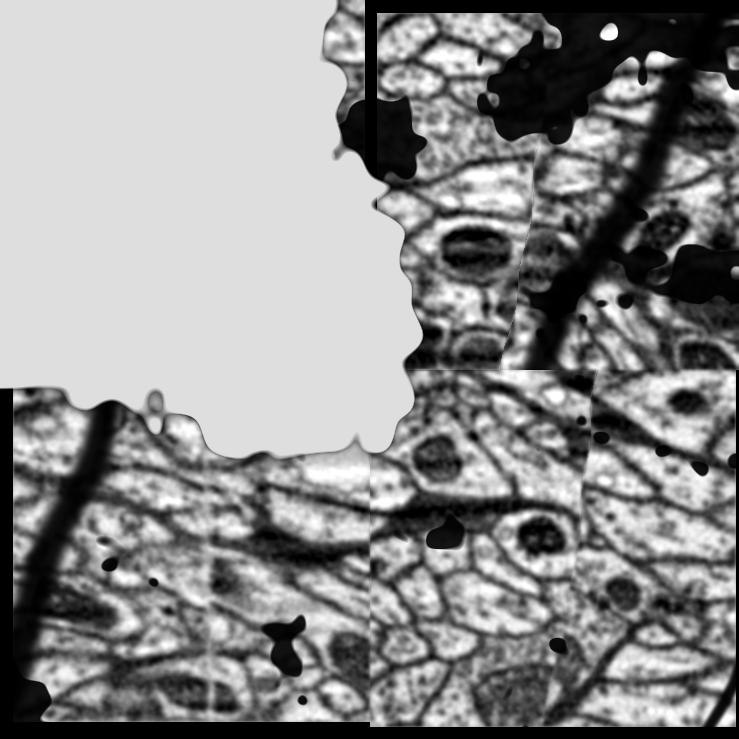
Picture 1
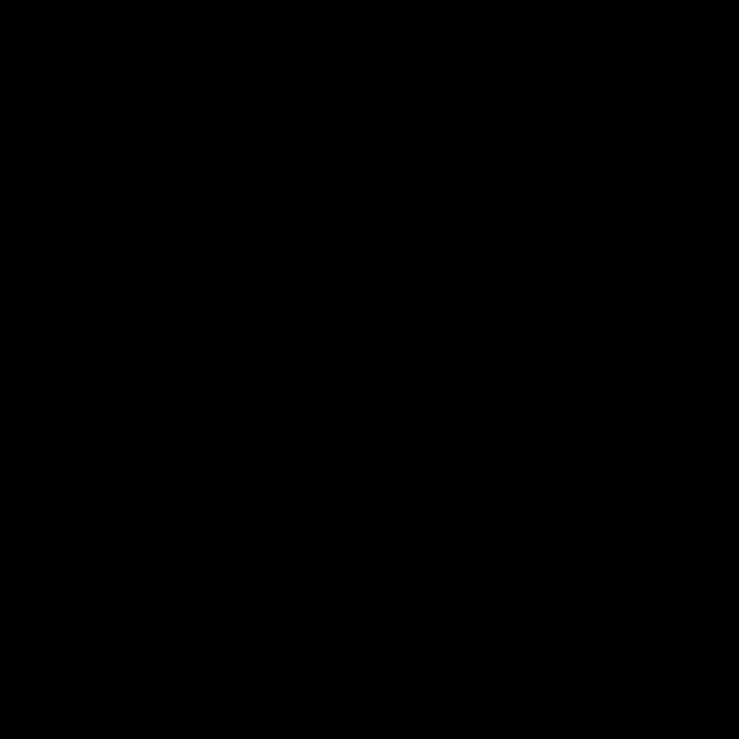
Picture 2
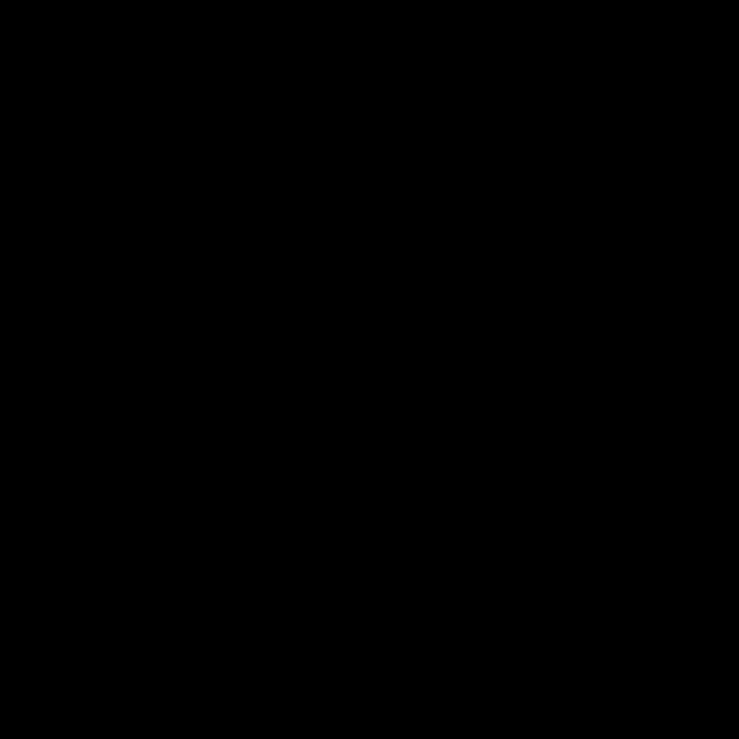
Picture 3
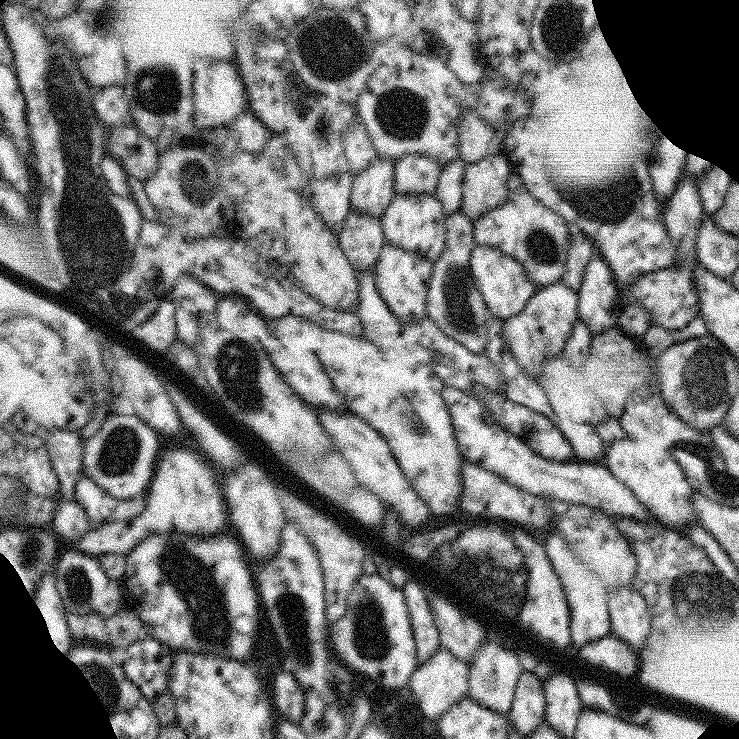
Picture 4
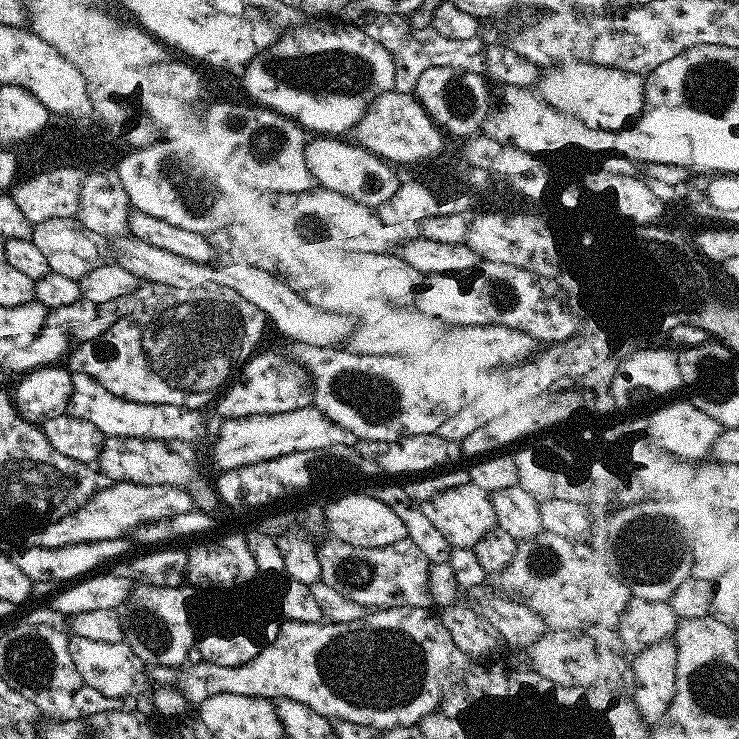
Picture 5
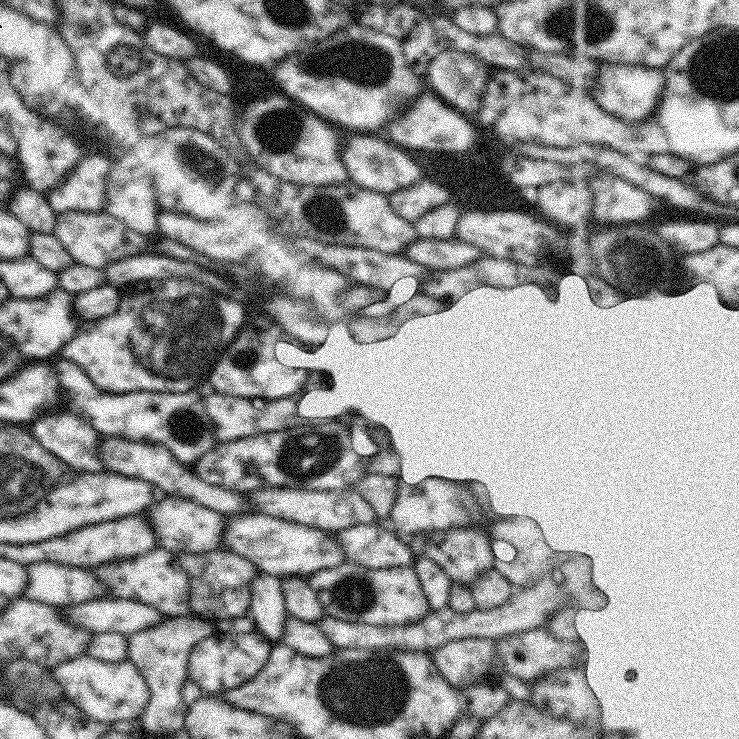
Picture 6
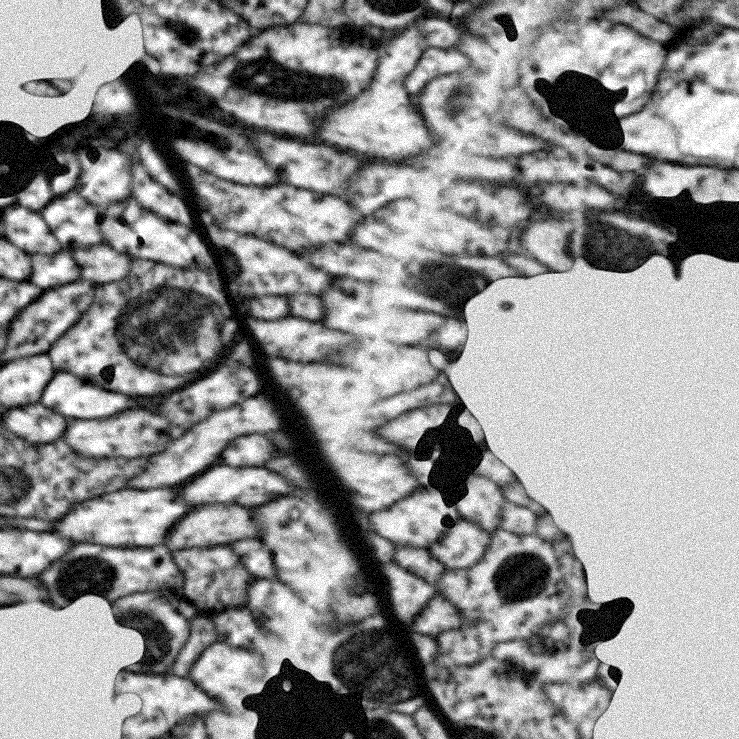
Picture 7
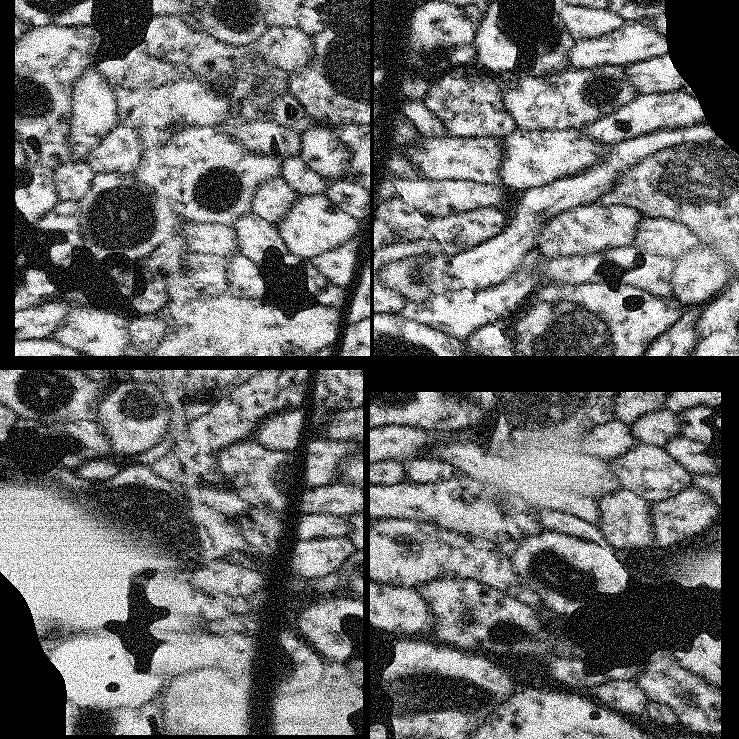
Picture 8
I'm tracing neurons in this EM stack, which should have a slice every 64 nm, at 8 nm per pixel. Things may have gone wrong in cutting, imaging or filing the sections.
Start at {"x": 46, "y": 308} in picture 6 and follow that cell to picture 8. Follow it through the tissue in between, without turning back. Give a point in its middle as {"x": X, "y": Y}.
{"x": 736, "y": 331}

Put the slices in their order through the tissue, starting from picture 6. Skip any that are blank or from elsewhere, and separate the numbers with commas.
6, 5, 8, 4, 7, 1

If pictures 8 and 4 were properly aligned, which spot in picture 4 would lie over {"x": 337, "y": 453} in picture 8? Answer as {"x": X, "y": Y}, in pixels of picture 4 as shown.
{"x": 299, "y": 424}

